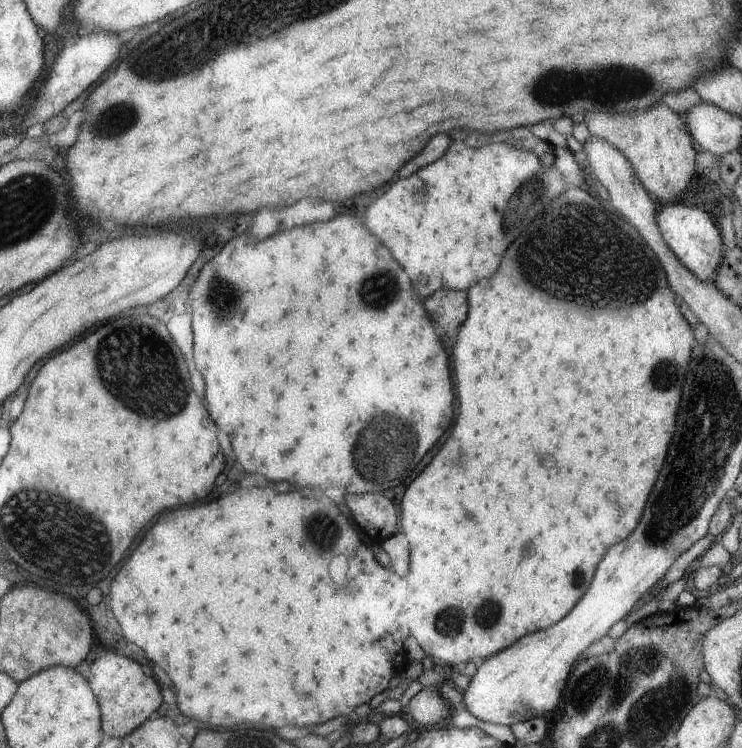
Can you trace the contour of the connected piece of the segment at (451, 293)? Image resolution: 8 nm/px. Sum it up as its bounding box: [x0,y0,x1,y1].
[424,290,468,334]

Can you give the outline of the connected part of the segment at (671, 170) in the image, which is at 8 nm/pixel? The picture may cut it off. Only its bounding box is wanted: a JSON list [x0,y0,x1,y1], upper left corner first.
[585,101,697,201]

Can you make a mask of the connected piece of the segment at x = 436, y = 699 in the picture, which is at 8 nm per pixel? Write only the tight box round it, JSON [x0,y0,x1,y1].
[405,687,453,729]

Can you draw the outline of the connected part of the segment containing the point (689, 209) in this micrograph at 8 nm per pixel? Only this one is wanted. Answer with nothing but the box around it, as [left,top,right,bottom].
[656,204,726,282]

